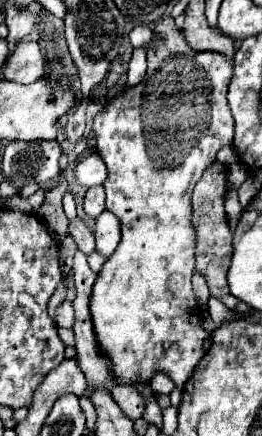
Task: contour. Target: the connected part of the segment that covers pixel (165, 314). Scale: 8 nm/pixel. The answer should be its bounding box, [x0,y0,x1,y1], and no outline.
[91,16,233,388]

